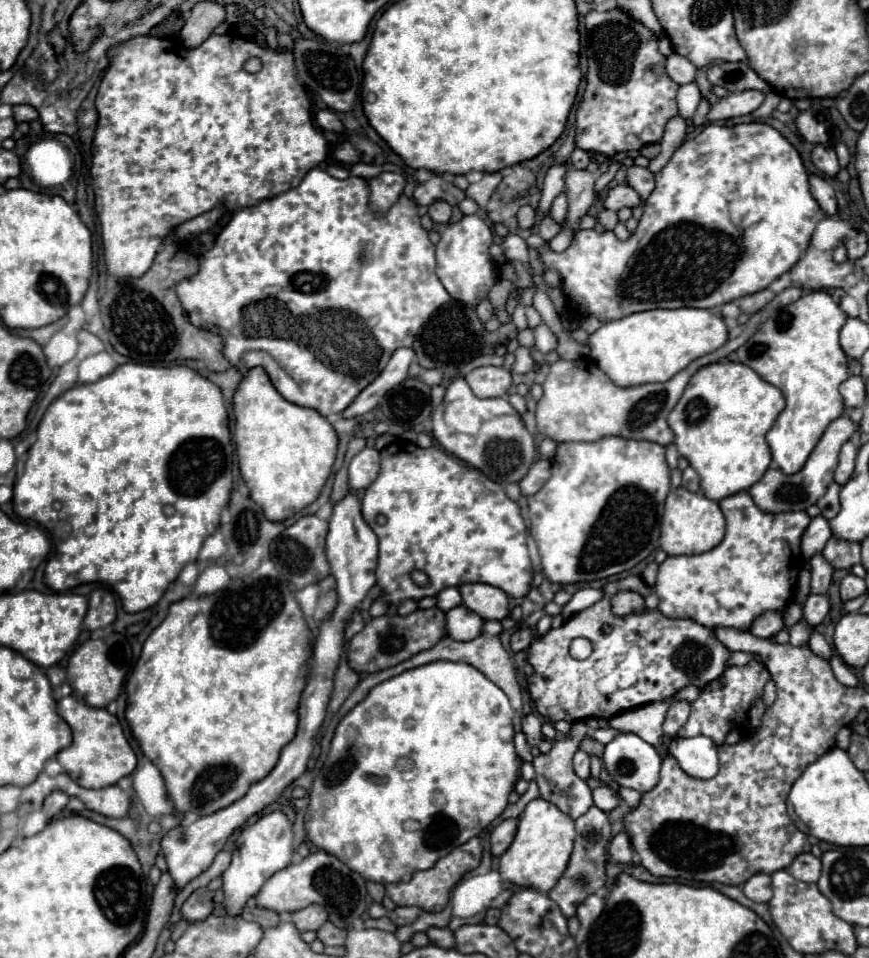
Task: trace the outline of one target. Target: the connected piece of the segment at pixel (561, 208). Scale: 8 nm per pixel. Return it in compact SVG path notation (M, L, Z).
M561 193L561 195L555 197L549 215L551 215L557 223L563 223L563 221L565 221L565 213L567 213L567 209L565 209L565 193Z

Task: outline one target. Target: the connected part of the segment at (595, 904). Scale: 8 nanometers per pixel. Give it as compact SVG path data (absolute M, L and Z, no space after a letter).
M589 895L585 903L577 907L577 917L581 921L581 927L589 929L595 923L595 919L601 915L601 911L603 911L603 899L597 895Z

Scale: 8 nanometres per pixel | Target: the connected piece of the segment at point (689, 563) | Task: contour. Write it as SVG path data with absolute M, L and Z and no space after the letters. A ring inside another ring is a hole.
M747 491L735 493L719 501L719 507L727 519L725 539L711 551L699 555L667 557L659 565L659 575L655 583L655 593L659 597L659 611L671 619L693 619L703 627L733 627L747 631L751 623L767 611L785 611L793 599L799 573L803 569L801 555L801 535L809 525L809 515L805 511L769 515L757 509Z

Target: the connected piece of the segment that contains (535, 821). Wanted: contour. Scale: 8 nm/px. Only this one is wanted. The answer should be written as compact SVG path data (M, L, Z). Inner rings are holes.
M541 797L529 801L517 821L519 823L517 823L515 839L511 847L501 855L501 863L499 863L501 879L547 893L567 867L569 855L573 851L575 823L569 815L561 813L553 803Z

